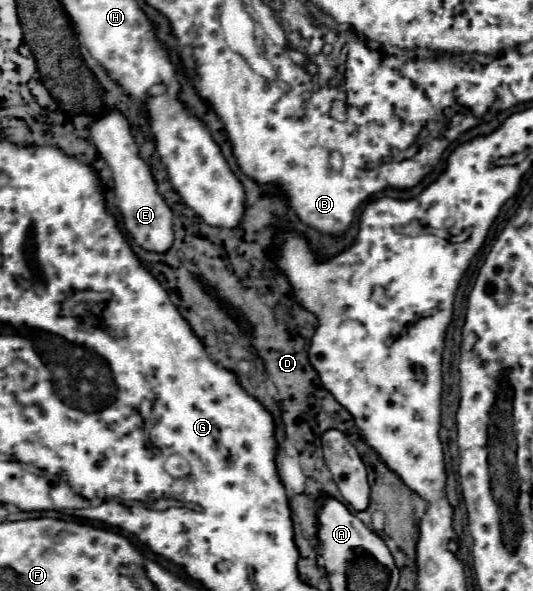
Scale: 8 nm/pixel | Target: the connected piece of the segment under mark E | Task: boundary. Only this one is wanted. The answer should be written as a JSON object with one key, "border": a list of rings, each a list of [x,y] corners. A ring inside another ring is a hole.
{"border":[[[111,108],[107,114],[93,120],[89,132],[93,144],[99,150],[99,156],[111,168],[115,180],[115,200],[117,200],[117,208],[123,214],[127,232],[145,250],[167,252],[173,244],[173,212],[157,190],[157,182],[153,178],[151,166],[139,154],[139,144],[131,134],[131,122],[117,108]]]}

